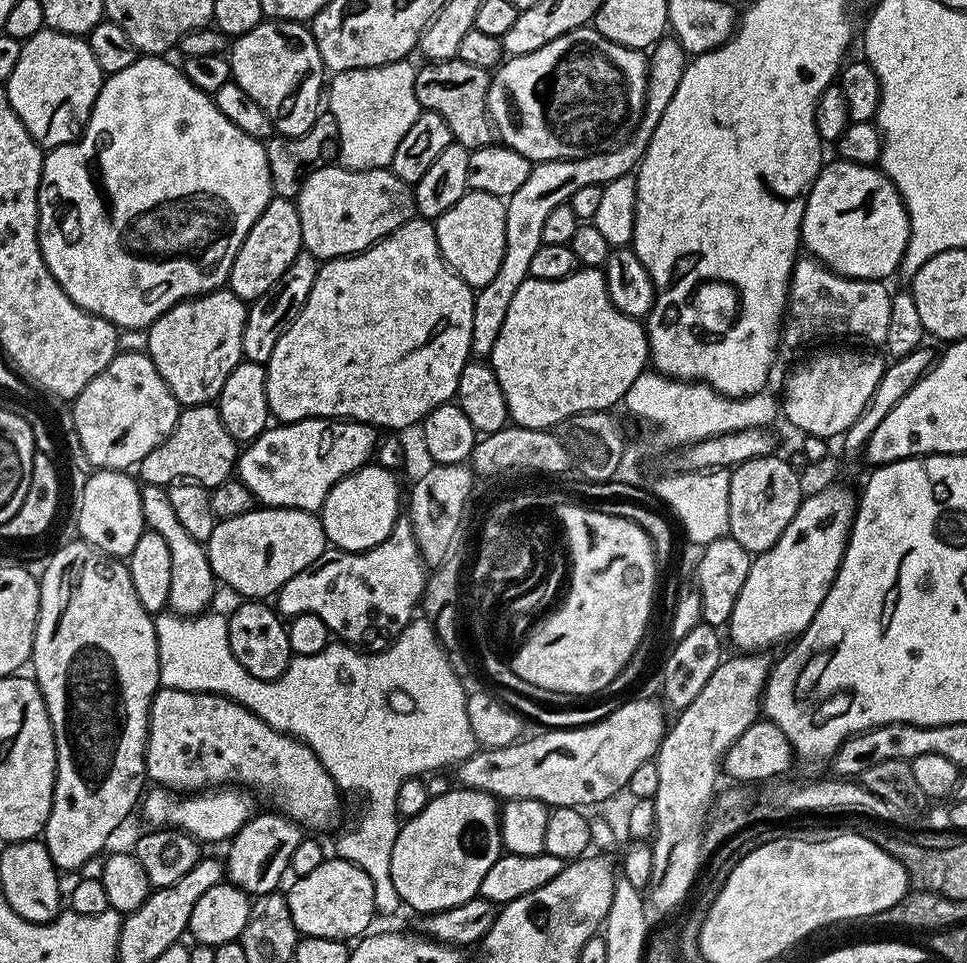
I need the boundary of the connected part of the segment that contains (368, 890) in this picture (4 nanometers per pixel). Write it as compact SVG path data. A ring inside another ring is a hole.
M326 858L310 874L295 877L291 882L292 889L287 890L286 897L290 918L301 937L347 941L348 936L359 938L373 927L372 916L377 915L374 882L370 882L366 870L354 866L350 861Z

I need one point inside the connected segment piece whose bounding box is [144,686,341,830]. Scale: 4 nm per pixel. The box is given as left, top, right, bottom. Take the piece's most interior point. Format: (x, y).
(196, 740)

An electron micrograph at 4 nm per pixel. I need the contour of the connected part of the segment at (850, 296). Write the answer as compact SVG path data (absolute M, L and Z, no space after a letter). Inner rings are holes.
M808 254L797 259L792 271L792 281L788 287L788 310L782 325L783 347L796 348L807 340L828 340L831 336L845 336L848 340L865 340L865 345L884 344L886 330L890 327L890 302L893 293L884 289L879 280L855 280L849 276L840 276L821 264L815 256Z

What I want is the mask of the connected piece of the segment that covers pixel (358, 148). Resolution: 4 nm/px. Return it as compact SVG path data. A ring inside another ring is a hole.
M411 59L395 60L393 64L383 64L382 66L374 66L373 68L359 68L358 70L350 70L349 72L337 72L331 77L330 83L326 88L326 108L333 120L336 121L336 135L339 141L338 160L345 168L388 168L394 158L394 150L398 150L398 142L402 142L402 138L406 138L406 130L410 130L410 126L414 126L414 122L421 114L420 103L416 97L416 74L417 65L412 65Z

